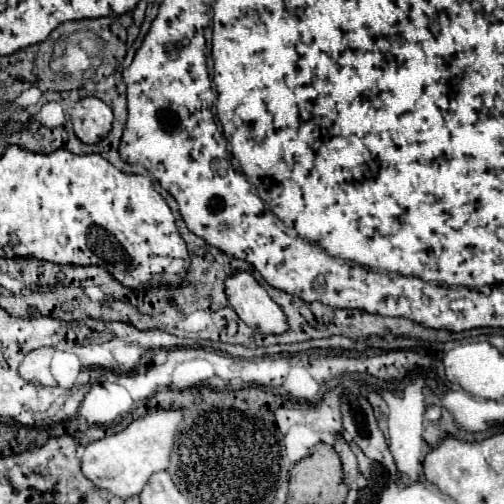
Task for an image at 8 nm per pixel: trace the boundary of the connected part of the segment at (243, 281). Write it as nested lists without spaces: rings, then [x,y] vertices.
[[[234,273],[226,281],[226,295],[238,317],[254,331],[264,335],[280,335],[288,331],[284,311],[250,273]]]

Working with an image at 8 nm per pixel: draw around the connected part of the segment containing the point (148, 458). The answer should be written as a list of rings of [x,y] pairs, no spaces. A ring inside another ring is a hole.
[[[152,409],[146,417],[132,421],[124,431],[92,441],[82,453],[82,473],[98,489],[106,489],[120,499],[136,497],[152,473],[164,471],[172,453],[174,433],[182,423],[182,411]]]

